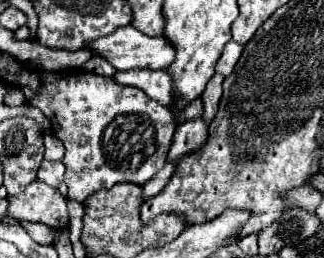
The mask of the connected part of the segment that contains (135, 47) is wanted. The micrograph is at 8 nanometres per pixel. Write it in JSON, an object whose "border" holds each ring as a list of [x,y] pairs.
{"border":[[[123,26],[115,30],[113,34],[101,36],[93,42],[87,42],[85,48],[89,48],[95,56],[105,58],[115,70],[133,70],[133,68],[149,68],[149,70],[167,70],[167,66],[175,60],[173,46],[163,38],[151,38],[147,34],[141,34],[133,26]]]}

